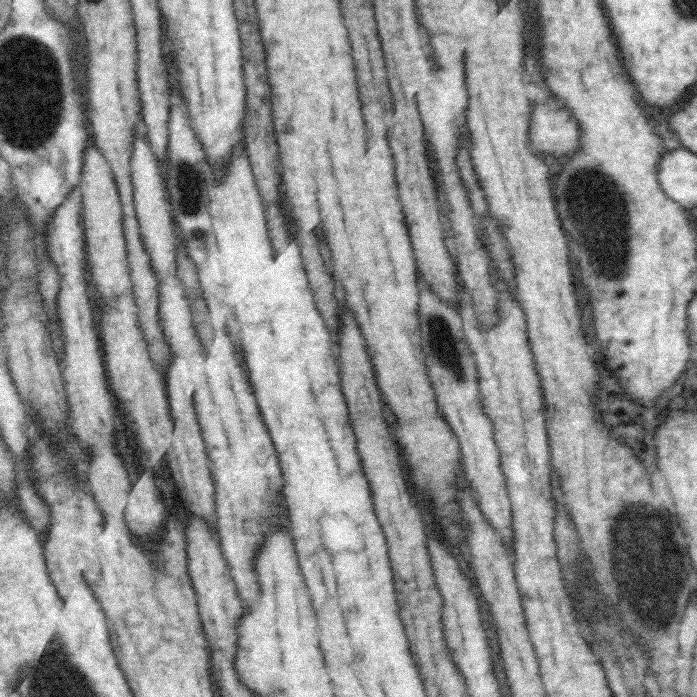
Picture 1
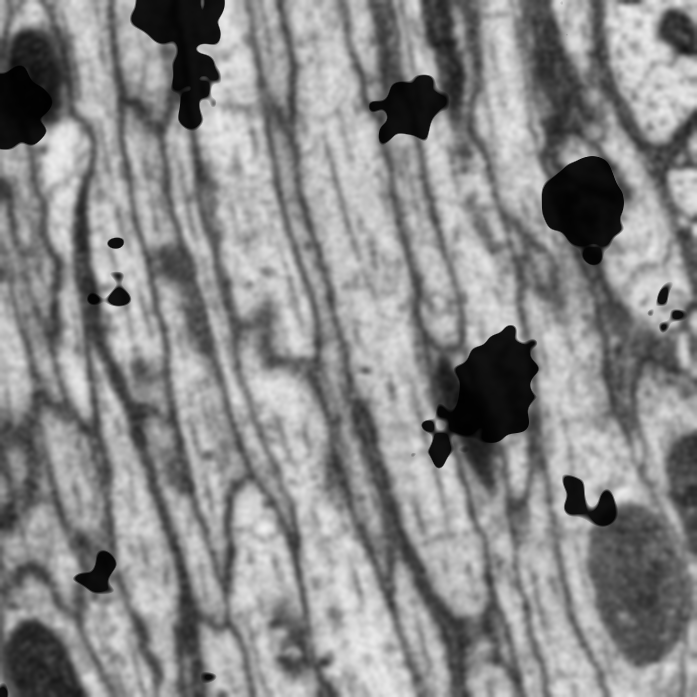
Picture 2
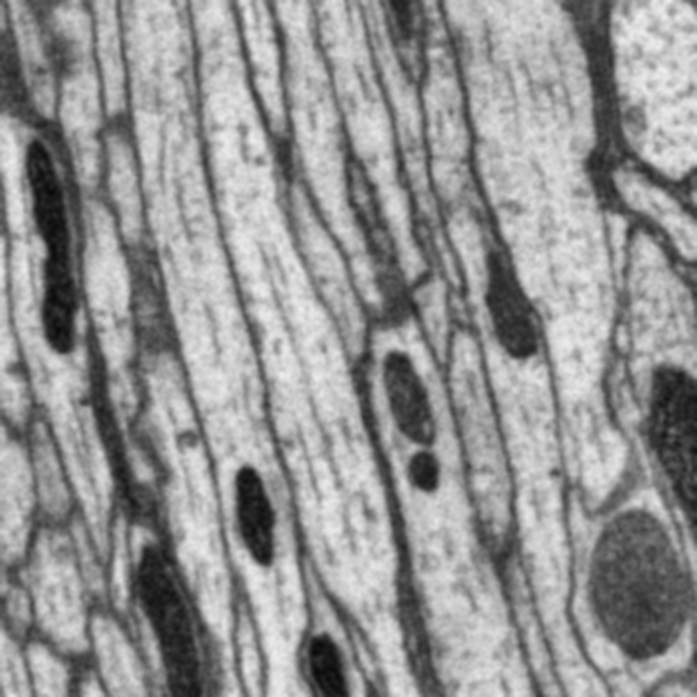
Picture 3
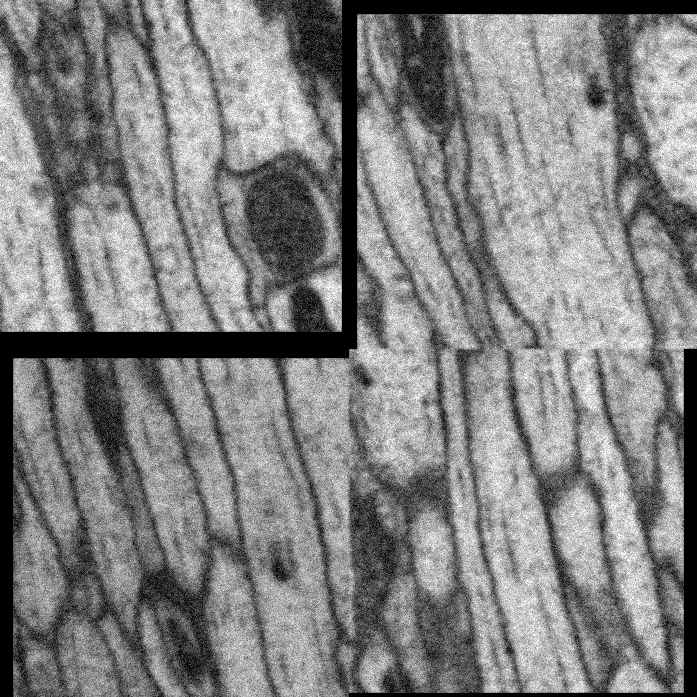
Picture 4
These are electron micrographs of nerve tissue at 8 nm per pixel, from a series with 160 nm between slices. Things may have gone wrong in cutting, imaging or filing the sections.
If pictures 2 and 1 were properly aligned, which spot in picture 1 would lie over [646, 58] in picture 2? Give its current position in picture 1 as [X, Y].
[655, 45]

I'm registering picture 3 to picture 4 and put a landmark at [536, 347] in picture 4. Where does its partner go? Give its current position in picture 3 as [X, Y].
[528, 333]

